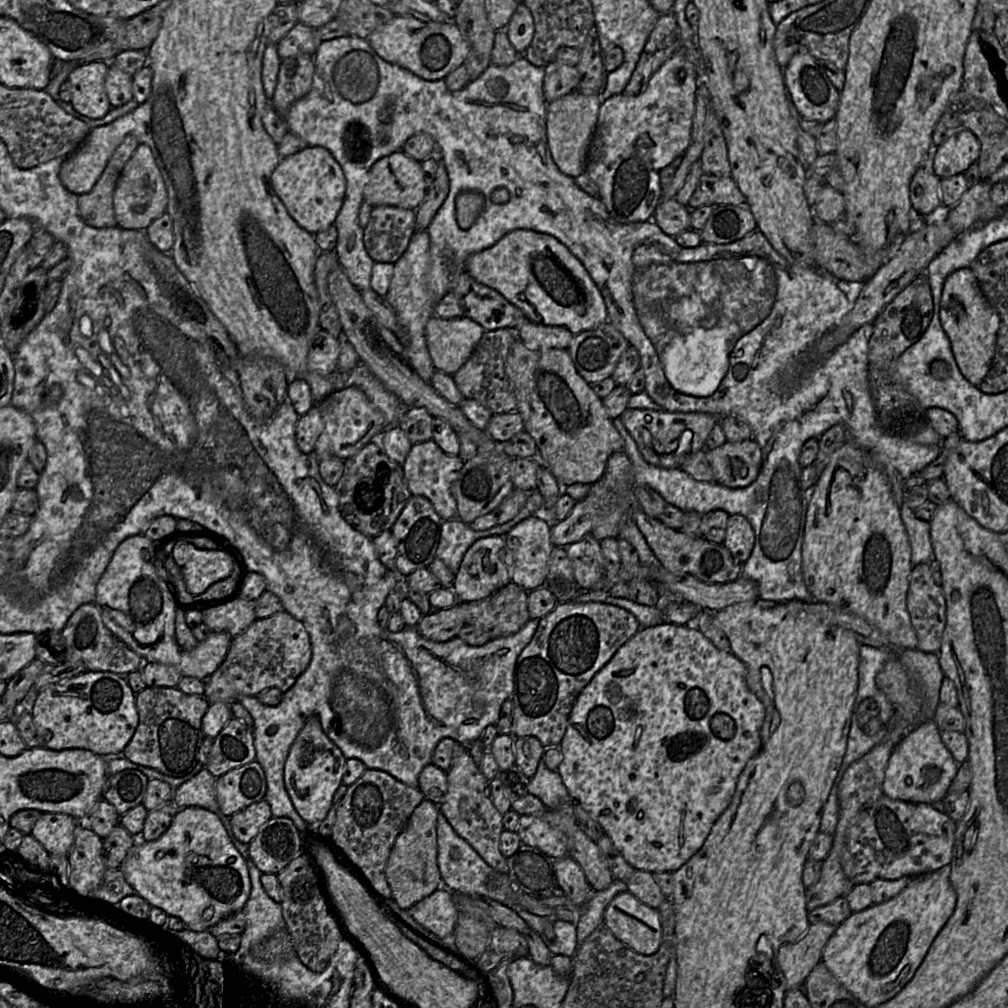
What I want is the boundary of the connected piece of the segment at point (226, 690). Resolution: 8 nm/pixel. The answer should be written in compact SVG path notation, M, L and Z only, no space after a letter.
M285 610L267 618L256 619L244 632L232 638L224 661L210 676L203 679L204 696L209 703L224 702L227 705L239 702L244 696L256 696L269 688L278 688L285 693L308 667L312 656L309 634L303 624Z

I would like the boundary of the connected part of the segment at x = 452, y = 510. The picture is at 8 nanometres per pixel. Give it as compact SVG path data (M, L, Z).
M431 439L413 444L402 467L410 493L426 497L434 506L439 517L445 521L457 518L458 508L456 500L452 495L451 487L459 477L464 463L459 455L445 453Z

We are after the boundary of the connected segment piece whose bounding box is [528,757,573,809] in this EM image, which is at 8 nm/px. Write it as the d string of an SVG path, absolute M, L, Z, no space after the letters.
M542 757L535 775L530 779L528 792L538 797L548 809L573 802L558 771L550 770Z

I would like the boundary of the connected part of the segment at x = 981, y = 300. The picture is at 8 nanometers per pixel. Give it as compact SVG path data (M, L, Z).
M970 267L958 269L945 279L940 302L940 321L962 375L978 386L987 374L995 353L1000 316L982 293Z

